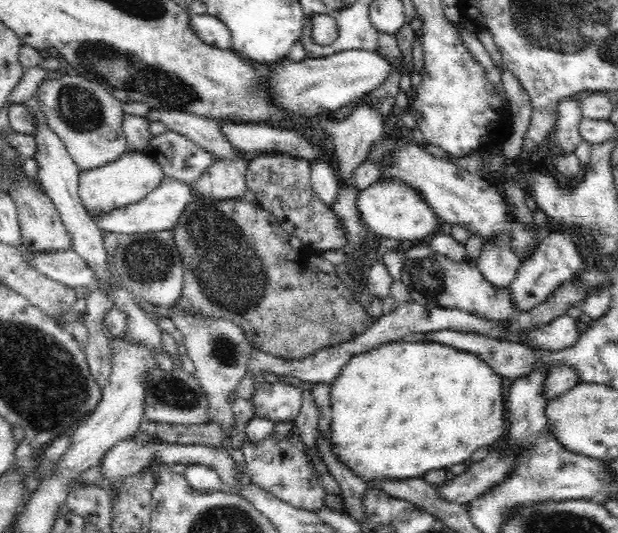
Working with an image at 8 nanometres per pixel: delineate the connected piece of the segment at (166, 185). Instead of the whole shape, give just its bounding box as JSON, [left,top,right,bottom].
[95,176,192,234]

